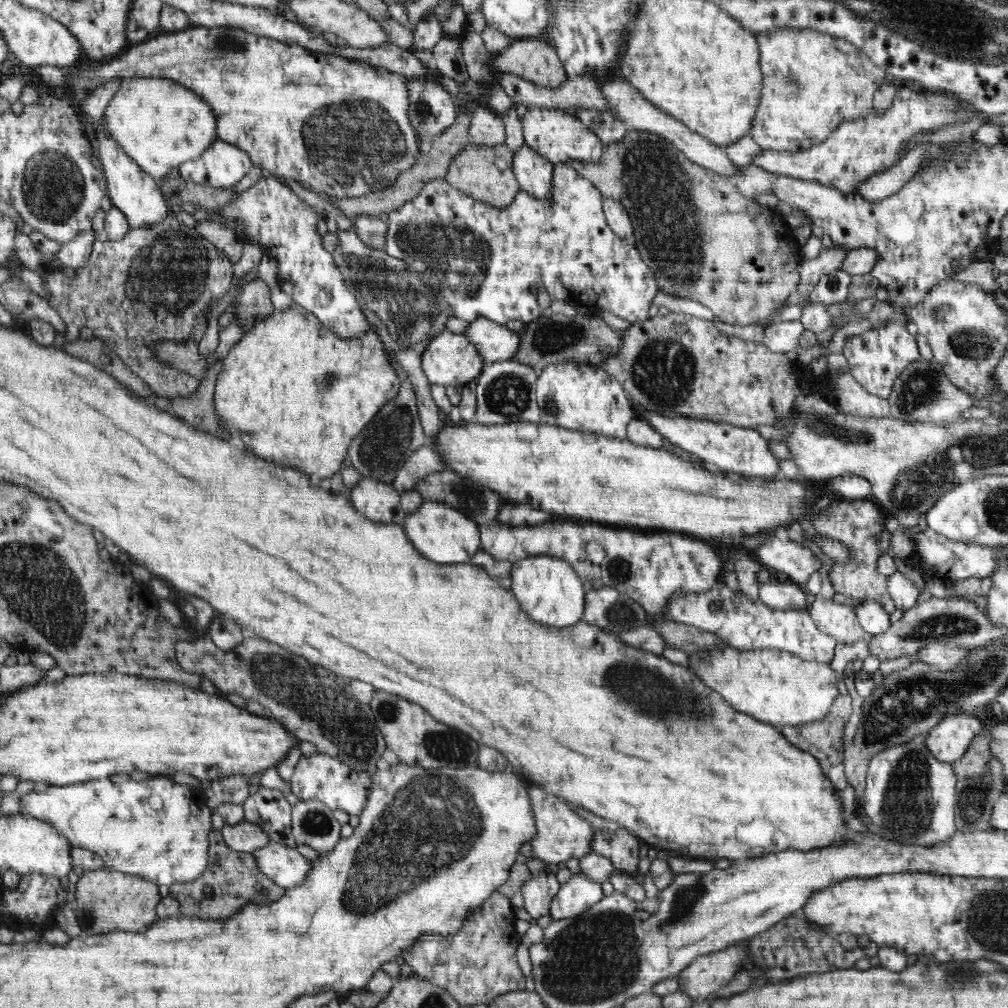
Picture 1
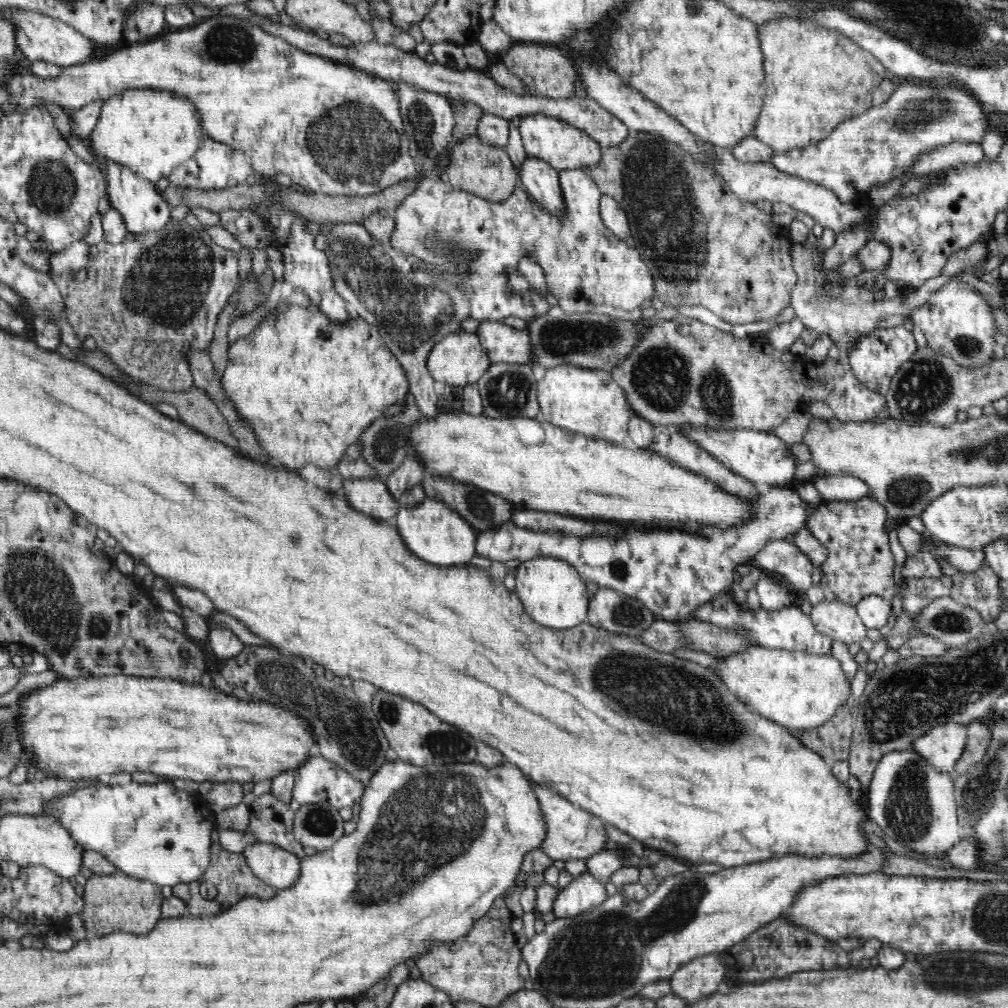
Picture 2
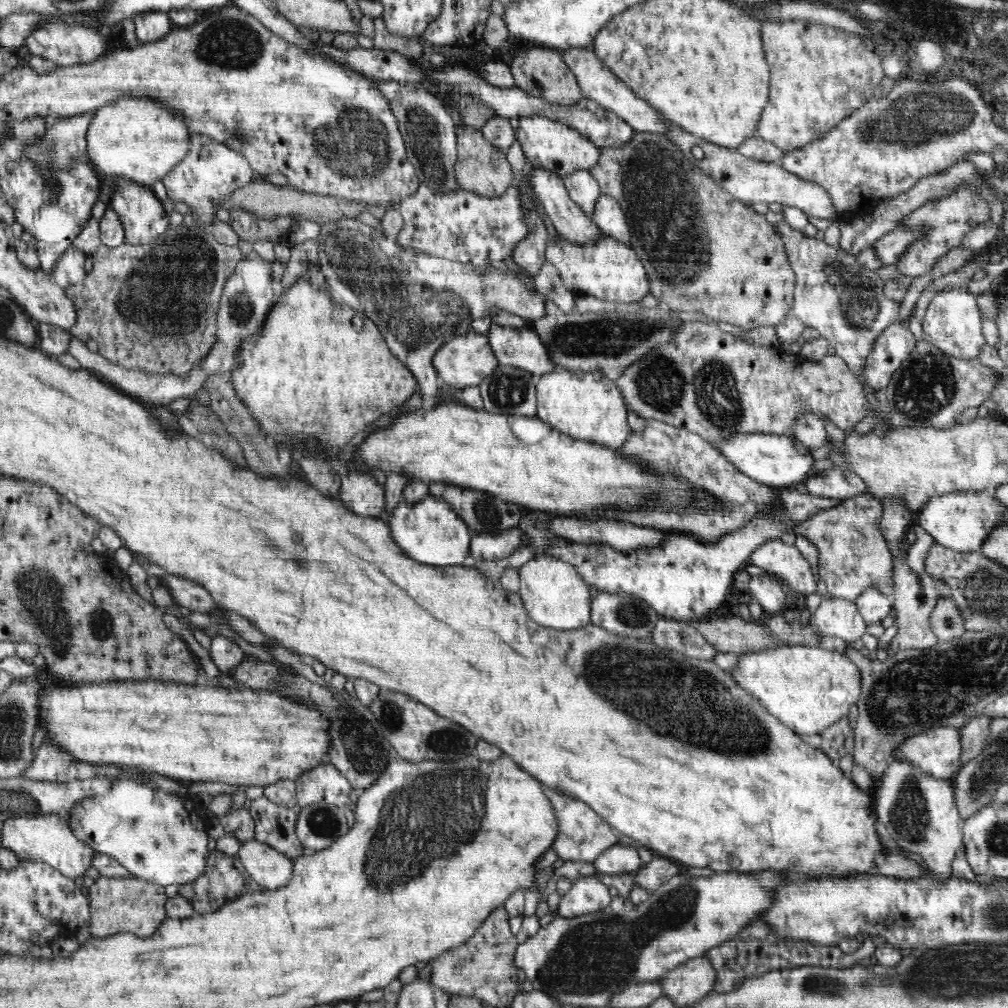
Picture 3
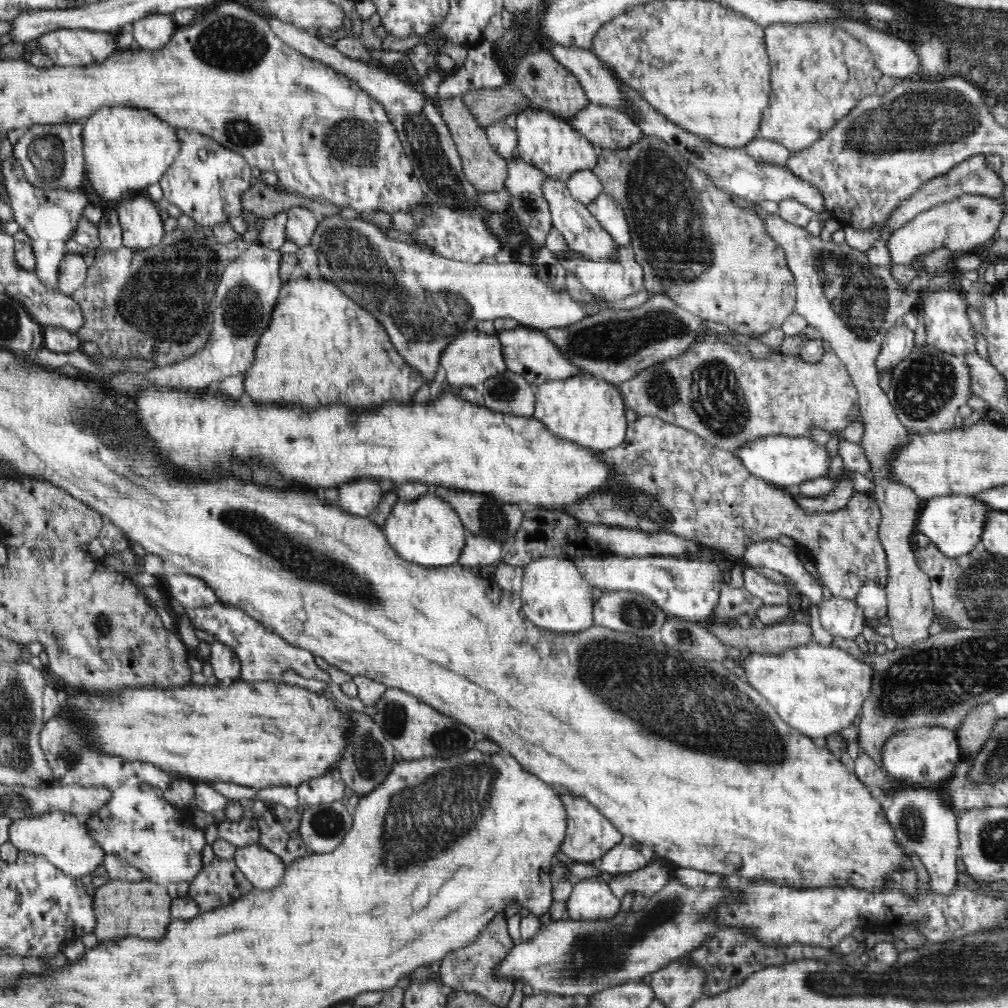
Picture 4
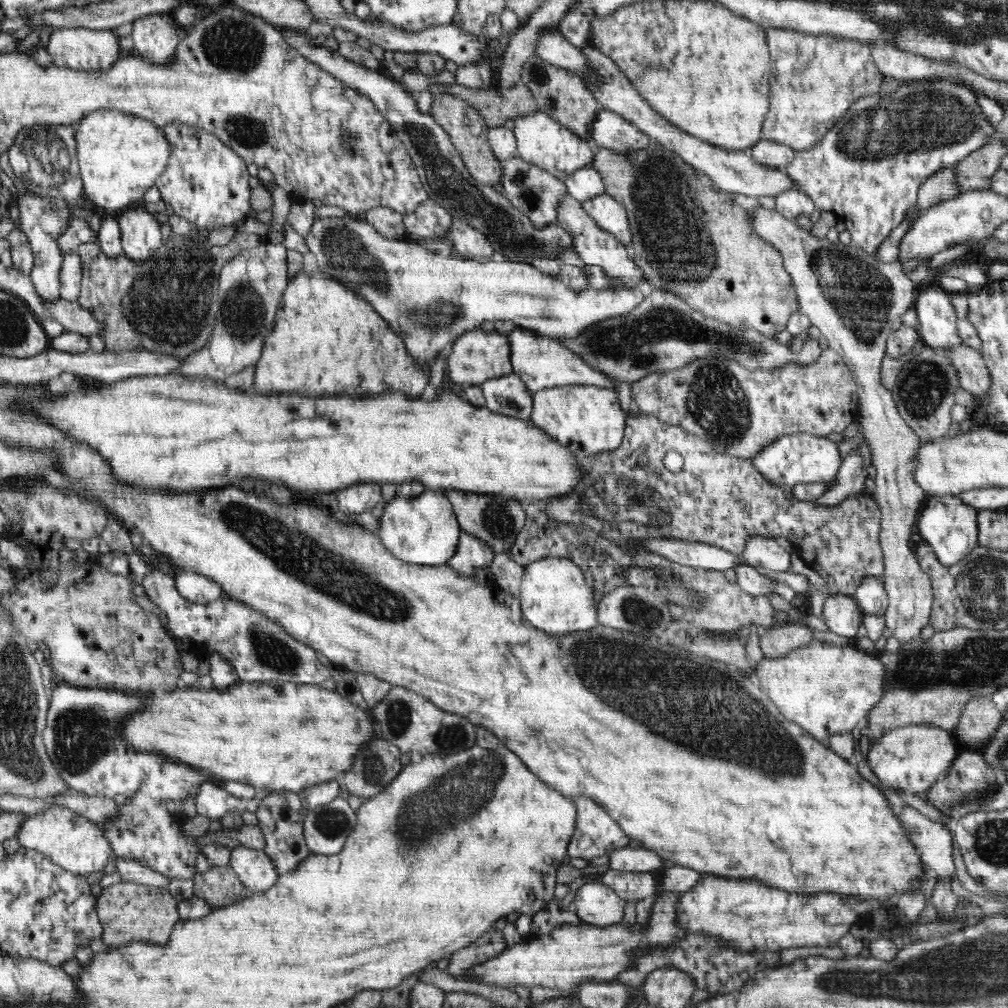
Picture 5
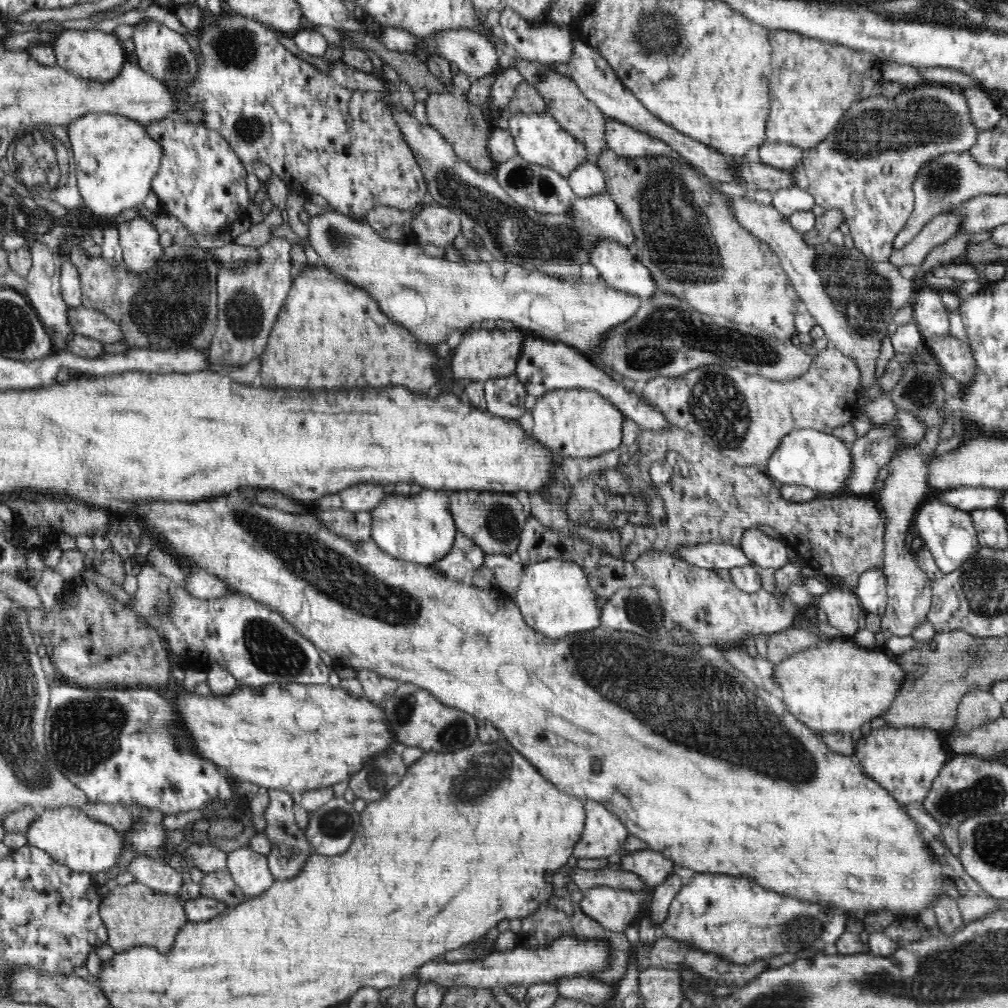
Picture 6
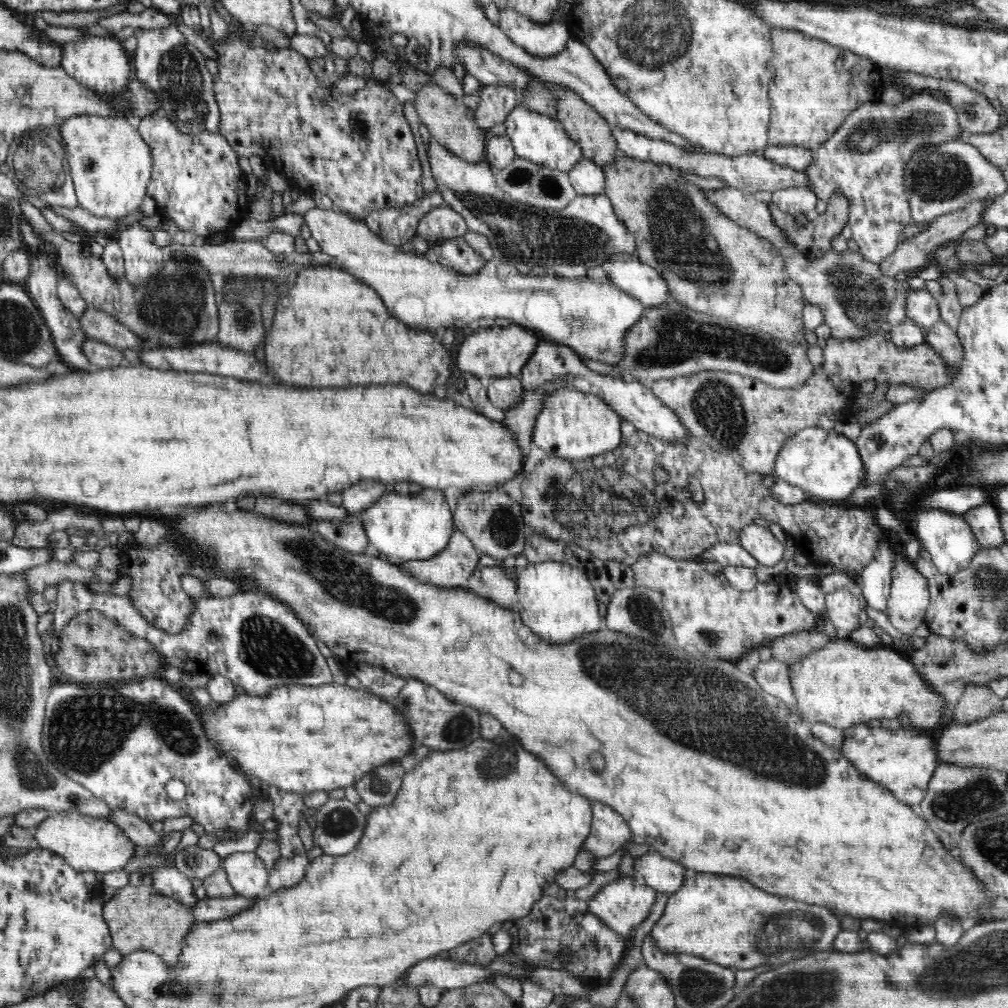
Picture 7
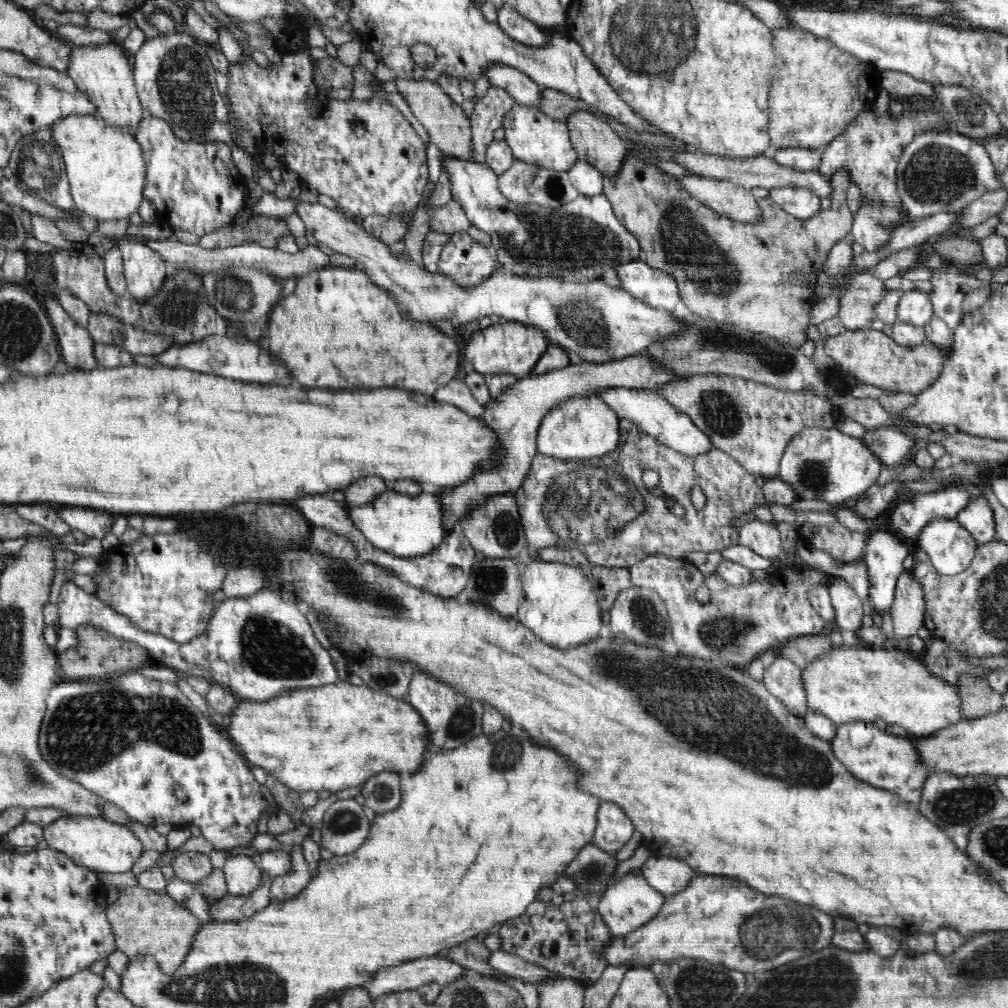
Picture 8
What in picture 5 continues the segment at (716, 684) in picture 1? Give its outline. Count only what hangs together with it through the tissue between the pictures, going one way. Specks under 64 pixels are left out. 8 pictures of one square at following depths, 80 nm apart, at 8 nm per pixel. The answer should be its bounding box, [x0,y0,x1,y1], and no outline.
[753,640,885,741]

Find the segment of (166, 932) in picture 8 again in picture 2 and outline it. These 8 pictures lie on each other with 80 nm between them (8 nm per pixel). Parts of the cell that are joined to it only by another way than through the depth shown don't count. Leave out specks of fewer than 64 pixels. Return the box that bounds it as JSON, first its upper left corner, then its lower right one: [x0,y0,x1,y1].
[80,871,163,937]

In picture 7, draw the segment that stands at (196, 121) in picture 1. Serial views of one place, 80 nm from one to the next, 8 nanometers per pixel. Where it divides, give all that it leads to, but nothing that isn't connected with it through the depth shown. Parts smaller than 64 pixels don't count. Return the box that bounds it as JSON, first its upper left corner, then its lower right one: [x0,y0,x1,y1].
[59,115,152,219]

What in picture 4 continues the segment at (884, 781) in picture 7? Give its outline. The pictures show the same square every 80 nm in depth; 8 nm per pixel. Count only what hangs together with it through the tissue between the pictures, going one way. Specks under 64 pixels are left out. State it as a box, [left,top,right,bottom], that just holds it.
[882,727,962,786]

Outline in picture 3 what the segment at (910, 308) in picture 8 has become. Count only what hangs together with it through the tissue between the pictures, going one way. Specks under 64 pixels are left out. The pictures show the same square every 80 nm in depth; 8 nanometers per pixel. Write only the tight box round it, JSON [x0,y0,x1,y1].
[921,288,986,360]

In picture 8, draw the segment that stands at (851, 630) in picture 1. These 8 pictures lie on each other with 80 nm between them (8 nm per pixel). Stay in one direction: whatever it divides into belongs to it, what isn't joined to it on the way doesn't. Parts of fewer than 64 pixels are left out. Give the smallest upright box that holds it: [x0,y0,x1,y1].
[828,577,865,632]

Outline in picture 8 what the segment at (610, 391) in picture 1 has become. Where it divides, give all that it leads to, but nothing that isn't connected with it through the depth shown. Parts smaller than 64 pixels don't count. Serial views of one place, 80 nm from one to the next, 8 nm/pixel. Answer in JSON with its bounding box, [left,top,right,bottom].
[537,396,620,461]

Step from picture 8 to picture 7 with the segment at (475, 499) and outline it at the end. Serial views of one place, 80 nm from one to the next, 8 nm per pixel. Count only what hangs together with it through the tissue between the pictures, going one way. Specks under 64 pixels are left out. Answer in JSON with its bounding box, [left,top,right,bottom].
[498,380,570,471]

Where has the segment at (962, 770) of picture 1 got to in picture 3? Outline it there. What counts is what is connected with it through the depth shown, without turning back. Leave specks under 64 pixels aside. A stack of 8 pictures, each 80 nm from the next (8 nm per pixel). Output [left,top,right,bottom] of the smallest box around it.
[960,713,992,765]

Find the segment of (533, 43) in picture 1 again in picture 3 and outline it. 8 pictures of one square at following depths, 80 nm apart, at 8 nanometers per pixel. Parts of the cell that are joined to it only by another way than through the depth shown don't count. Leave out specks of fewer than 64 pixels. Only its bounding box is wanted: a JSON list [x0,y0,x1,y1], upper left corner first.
[509,48,583,106]

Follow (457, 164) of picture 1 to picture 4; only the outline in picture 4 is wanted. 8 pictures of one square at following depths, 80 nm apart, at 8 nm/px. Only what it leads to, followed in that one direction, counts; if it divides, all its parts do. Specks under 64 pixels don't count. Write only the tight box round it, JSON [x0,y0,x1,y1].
[436,96,508,192]

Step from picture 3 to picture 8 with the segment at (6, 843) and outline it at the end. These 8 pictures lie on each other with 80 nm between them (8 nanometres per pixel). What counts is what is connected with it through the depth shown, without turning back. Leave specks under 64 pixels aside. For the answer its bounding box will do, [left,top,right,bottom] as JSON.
[43,815,144,873]

